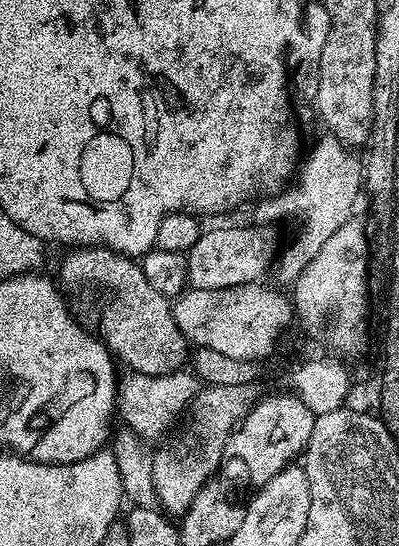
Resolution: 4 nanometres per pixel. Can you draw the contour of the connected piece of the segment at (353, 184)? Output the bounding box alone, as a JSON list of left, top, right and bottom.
[252,140,363,287]

